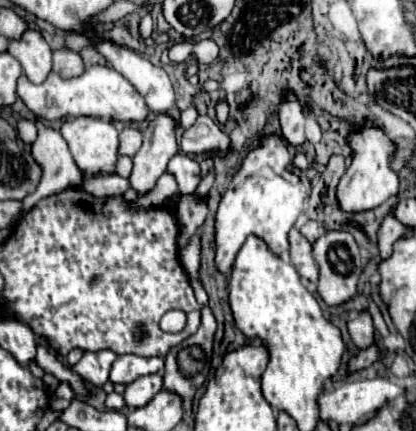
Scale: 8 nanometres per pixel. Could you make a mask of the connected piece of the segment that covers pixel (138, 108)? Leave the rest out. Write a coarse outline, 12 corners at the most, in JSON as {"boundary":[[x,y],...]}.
{"boundary":[[107,66],[79,78],[27,76],[17,94],[37,118],[143,122],[135,86]]}

